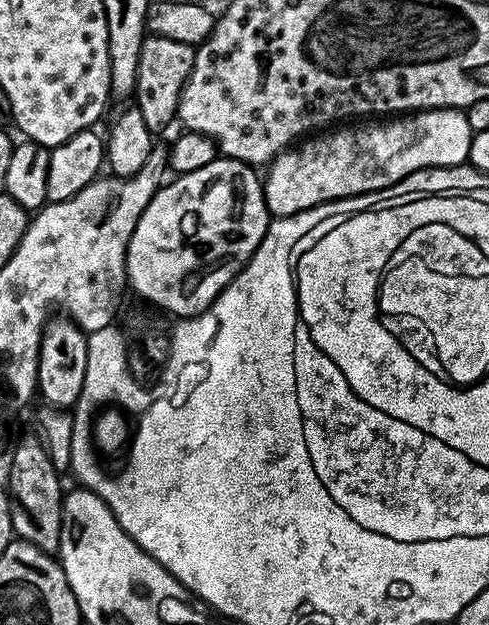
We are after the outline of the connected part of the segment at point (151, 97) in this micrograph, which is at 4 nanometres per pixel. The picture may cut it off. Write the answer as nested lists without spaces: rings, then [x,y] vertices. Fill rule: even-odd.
[[[148,34],[138,56],[138,80],[134,95],[134,108],[142,112],[146,128],[153,132],[162,132],[166,124],[177,121],[176,109],[180,103],[180,93],[194,68],[196,51],[190,44],[178,40],[166,40],[166,36]]]

